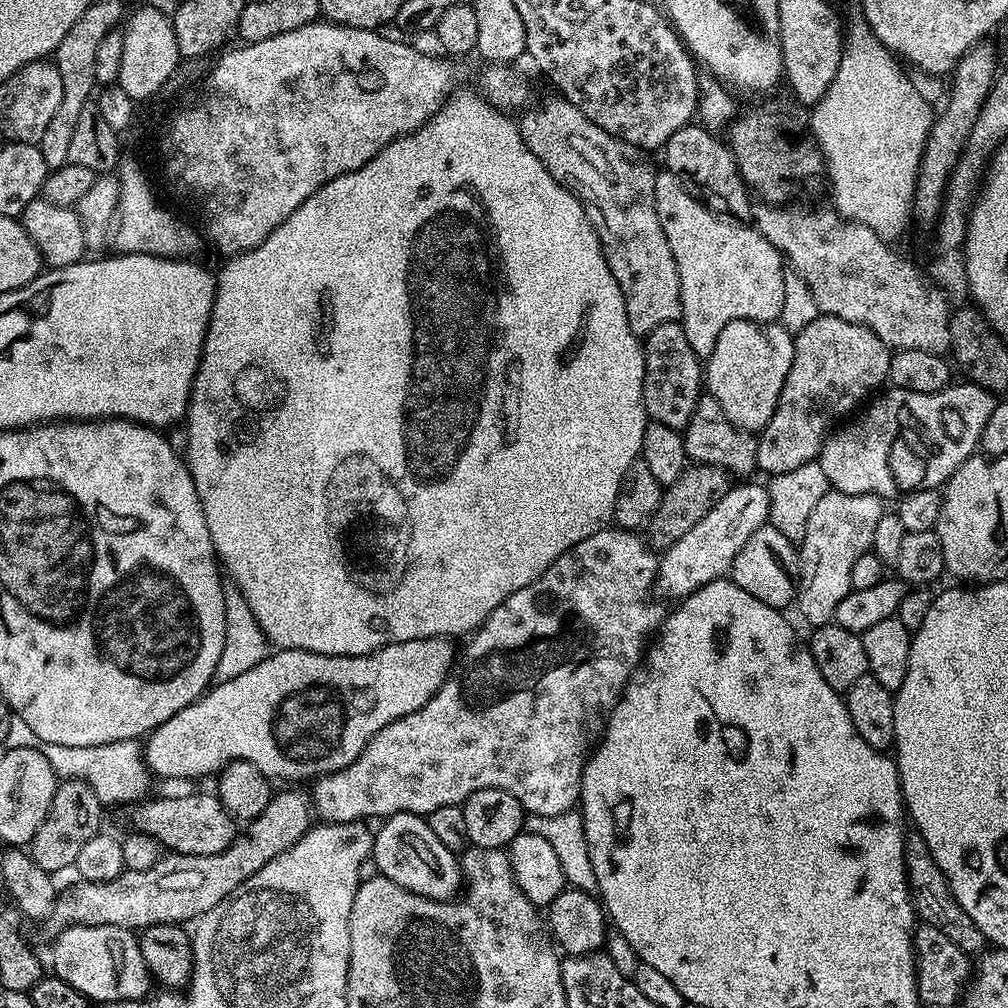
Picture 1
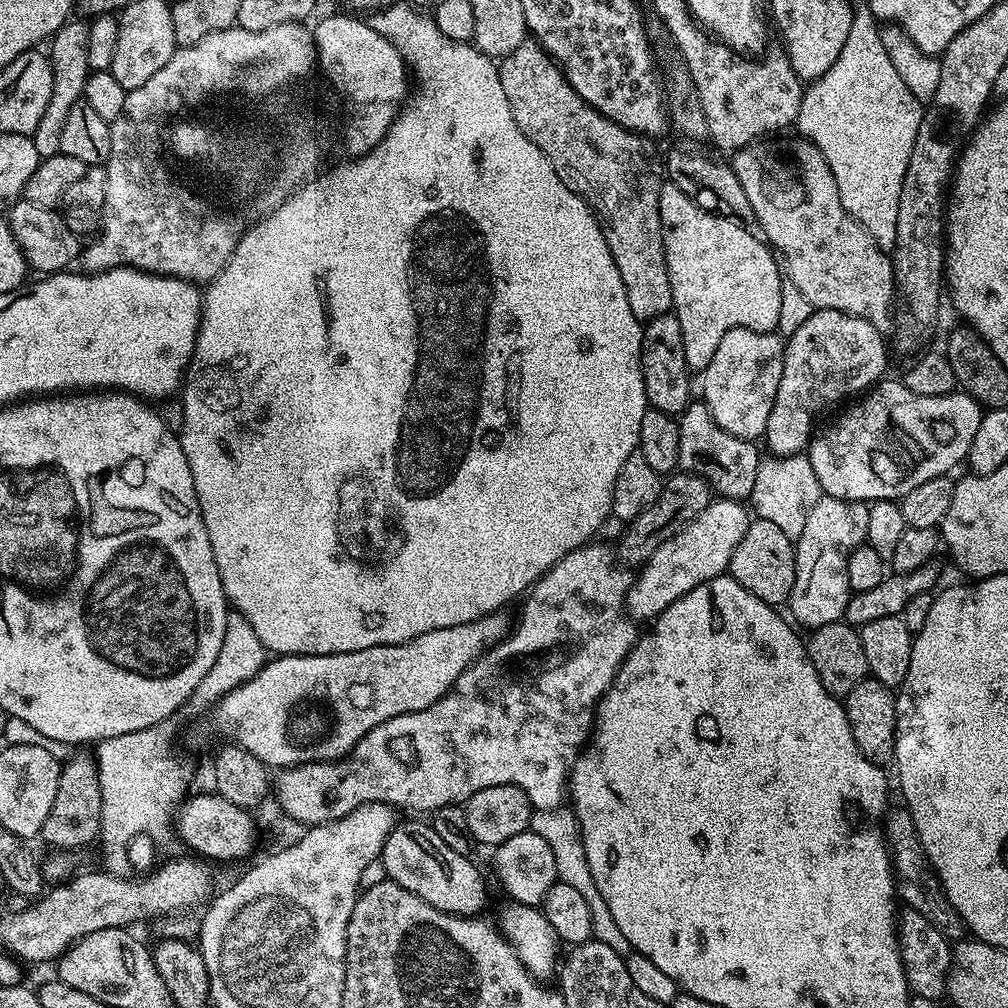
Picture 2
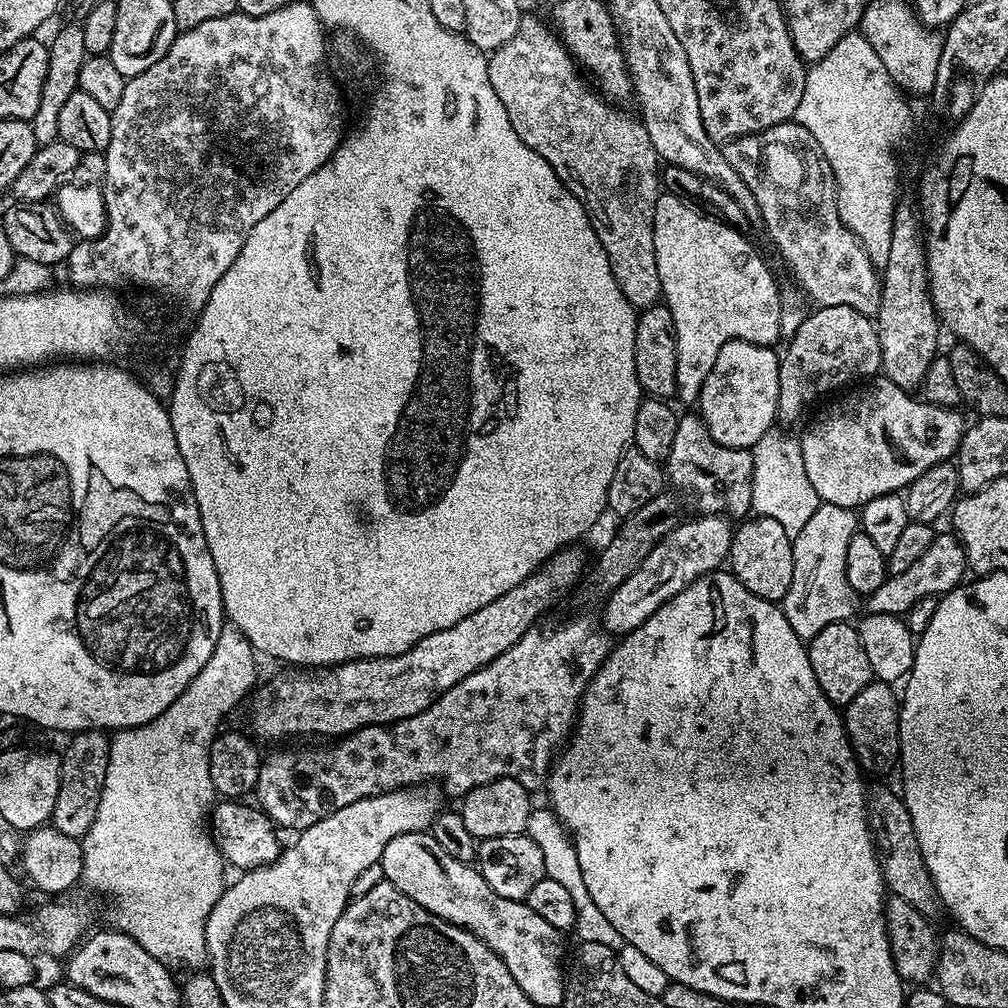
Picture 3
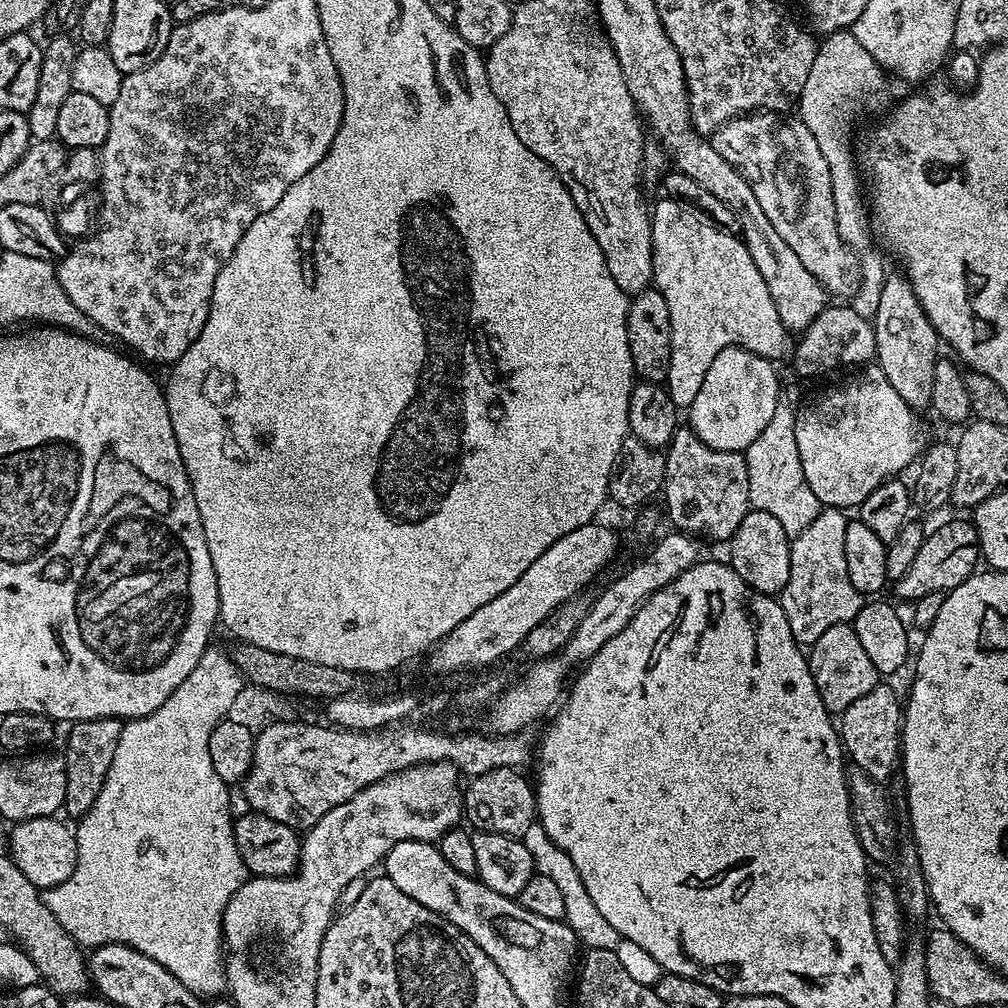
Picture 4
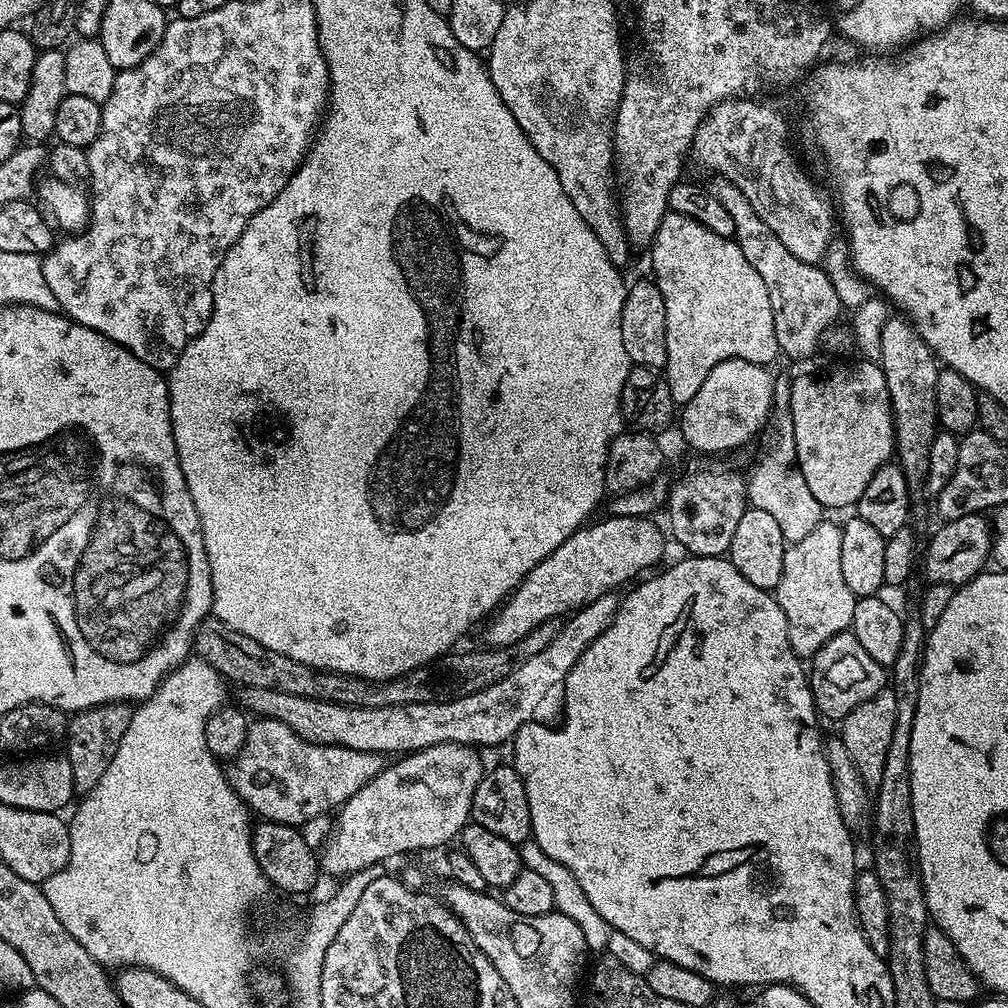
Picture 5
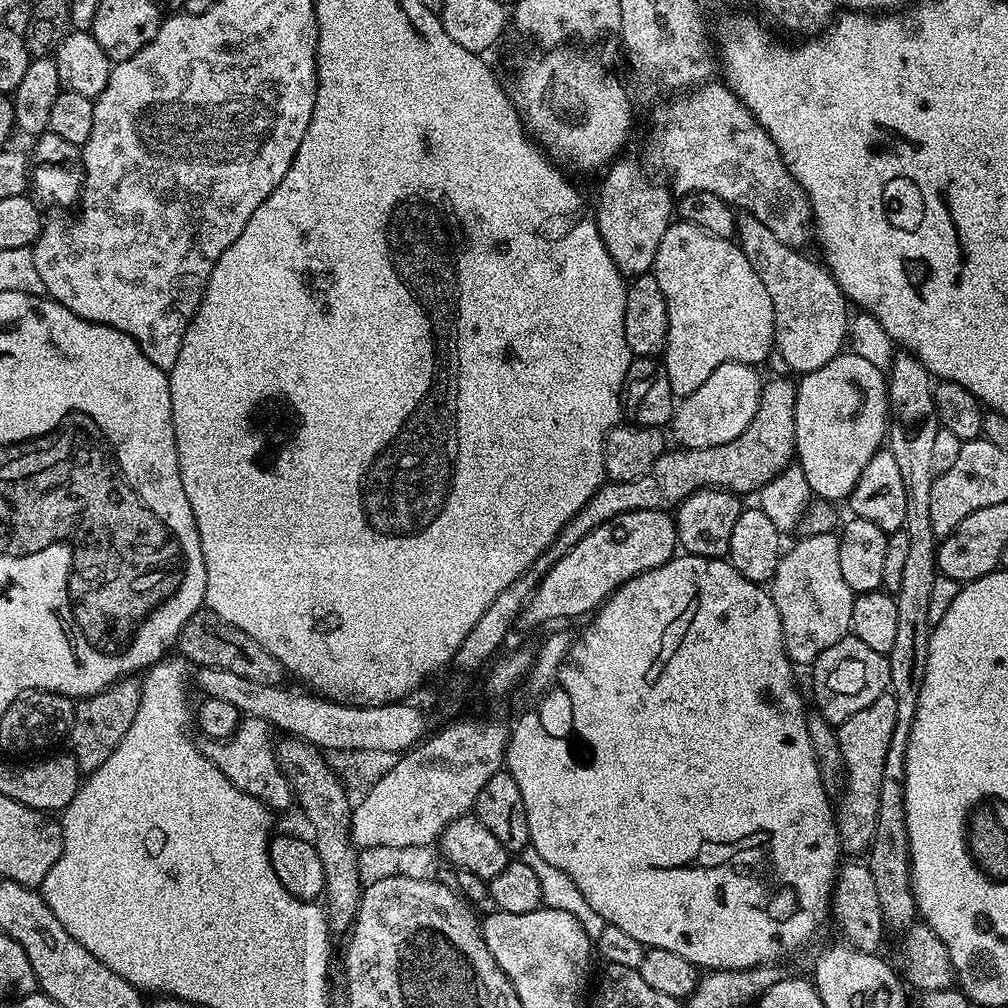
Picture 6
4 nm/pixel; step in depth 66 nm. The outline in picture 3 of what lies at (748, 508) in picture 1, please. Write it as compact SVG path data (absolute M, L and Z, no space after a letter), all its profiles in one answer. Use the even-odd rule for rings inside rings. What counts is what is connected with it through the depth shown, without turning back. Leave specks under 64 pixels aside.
M700 514L695 518L697 520L685 519L677 524L670 534L666 534L666 538L662 538L662 542L658 542L658 546L654 546L654 550L650 550L650 554L646 554L646 562L642 562L642 566L638 566L638 570L634 570L634 574L630 574L630 578L626 578L626 582L622 582L622 586L618 586L608 595L608 599L603 601L603 631L609 634L633 632L638 626L642 626L642 622L646 622L646 618L650 618L650 614L654 614L664 603L672 600L682 590L686 590L686 586L690 586L707 572L717 571L727 561L728 551L732 545L733 525L722 516Z

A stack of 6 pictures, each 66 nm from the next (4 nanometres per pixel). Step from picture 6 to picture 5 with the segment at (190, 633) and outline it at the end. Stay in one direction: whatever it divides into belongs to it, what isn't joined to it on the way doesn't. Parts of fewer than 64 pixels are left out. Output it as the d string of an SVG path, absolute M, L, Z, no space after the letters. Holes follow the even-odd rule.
M206 618L196 627L192 647L195 655L210 662L210 666L214 666L214 670L218 670L225 681L232 683L233 680L240 684L241 689L278 690L282 694L298 694L298 698L329 700L332 704L344 704L348 708L377 708L418 702L446 702L455 700L457 696L478 694L478 690L486 690L486 686L502 682L502 678L518 670L522 662L546 650L546 646L558 638L563 625L564 620L560 618L547 620L505 648L488 646L485 652L457 651L455 654L445 654L439 660L423 664L393 680L363 680L357 676L327 672L302 662L294 662L294 658L286 658L286 654L278 654L278 650L270 650L254 638L246 638L246 634L238 634L238 630L230 630L226 622L215 618Z

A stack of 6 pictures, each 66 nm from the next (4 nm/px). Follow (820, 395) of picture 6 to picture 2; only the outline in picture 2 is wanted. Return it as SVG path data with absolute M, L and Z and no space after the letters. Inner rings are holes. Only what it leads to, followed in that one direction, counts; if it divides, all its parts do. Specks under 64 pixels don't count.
M884 378L879 381L863 398L857 399L853 408L848 408L824 433L813 435L807 449L807 458L814 468L818 482L821 483L823 495L833 496L834 498L842 498L843 500L863 500L871 502L873 500L895 500L899 501L906 494L910 494L910 490L914 490L914 486L922 486L922 482L930 482L930 478L938 478L939 476L947 476L953 470L955 464L963 465L965 463L970 446L974 442L974 434L978 434L978 426L982 415L982 406L975 400L973 396L959 390L946 394L945 396L935 396L934 398L926 398L926 394L914 394L914 390L910 390L899 379L888 380Z

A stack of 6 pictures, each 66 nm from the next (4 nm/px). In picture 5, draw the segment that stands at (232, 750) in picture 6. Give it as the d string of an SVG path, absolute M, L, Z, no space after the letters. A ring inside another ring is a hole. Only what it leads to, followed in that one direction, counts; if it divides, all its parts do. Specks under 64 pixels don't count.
M256 718L249 723L248 737L242 750L227 765L228 785L238 794L238 798L248 805L253 813L260 815L261 821L273 820L275 824L305 826L319 818L323 812L331 813L345 804L366 782L370 782L386 766L381 753L350 750L333 744L310 744L303 740L286 722Z

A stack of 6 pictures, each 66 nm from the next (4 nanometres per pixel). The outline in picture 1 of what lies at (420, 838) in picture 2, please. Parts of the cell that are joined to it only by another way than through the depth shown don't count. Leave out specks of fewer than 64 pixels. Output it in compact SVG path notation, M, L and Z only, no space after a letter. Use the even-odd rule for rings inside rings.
M399 812L387 817L375 831L372 855L379 875L397 882L403 889L431 900L451 900L462 888L462 873L457 855L435 837L425 817Z

